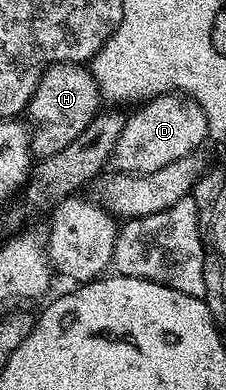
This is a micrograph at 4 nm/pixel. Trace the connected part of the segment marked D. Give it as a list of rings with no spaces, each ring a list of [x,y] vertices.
[[[179,93],[159,95],[137,106],[132,116],[123,120],[124,128],[112,150],[111,162],[115,170],[125,171],[127,175],[149,175],[166,169],[170,161],[199,152],[204,139],[209,138],[206,113],[189,99]]]

